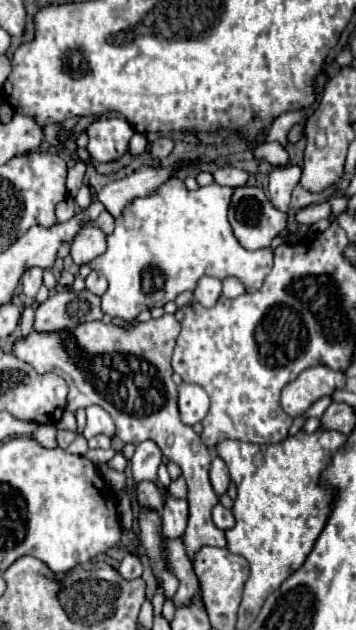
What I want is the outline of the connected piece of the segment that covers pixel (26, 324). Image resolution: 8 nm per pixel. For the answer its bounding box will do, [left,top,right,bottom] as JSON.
[19,308,33,338]

